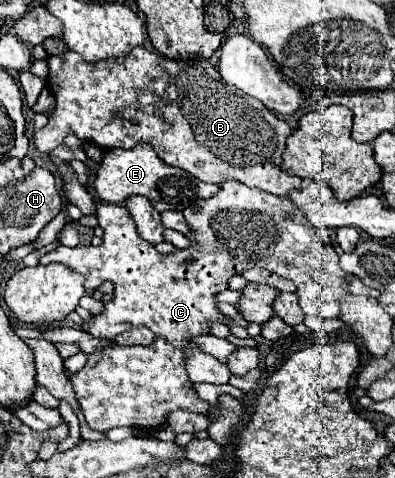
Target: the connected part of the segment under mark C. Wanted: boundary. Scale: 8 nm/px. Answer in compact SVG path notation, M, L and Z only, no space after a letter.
M226 181L226 183L220 183L218 187L220 187L220 191L216 195L212 195L210 199L196 201L182 211L186 223L190 225L190 233L186 235L190 241L190 247L186 247L186 249L178 249L168 255L158 253L154 249L154 245L144 243L144 239L140 239L136 235L136 225L132 223L132 217L128 215L128 211L122 209L122 205L104 205L104 203L96 201L98 221L100 221L100 227L104 229L102 245L98 245L98 247L94 247L94 245L56 247L54 251L40 257L40 265L62 263L62 265L74 269L84 275L84 279L86 279L84 287L92 289L92 291L96 291L104 281L114 283L114 301L104 305L106 307L104 313L92 317L90 325L84 325L92 337L114 339L116 335L130 331L134 327L148 327L156 337L164 337L166 343L170 343L172 347L176 347L184 353L186 375L192 383L224 385L224 383L228 383L228 379L232 375L228 365L218 361L212 355L203 353L192 339L198 335L208 335L212 319L218 319L222 323L230 321L228 317L224 317L222 313L216 311L214 295L226 289L228 279L232 275L236 275L236 273L240 275L252 267L262 267L270 273L286 277L296 285L296 295L298 295L302 313L318 315L322 319L338 317L340 295L350 295L350 293L358 295L360 293L360 295L376 297L378 291L366 287L360 279L356 279L356 275L348 275L340 269L338 255L332 247L330 231L316 231L316 227L308 227L308 223L304 223L304 215L300 215L300 211L296 211L296 207L292 207L290 199L278 197L278 195L272 195L272 193L266 193L260 189L252 189L238 181Z

